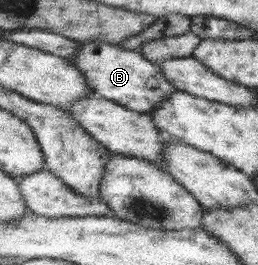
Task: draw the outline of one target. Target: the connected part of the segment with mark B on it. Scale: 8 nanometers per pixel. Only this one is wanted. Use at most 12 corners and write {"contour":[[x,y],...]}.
{"contour":[[108,41],[71,62],[96,95],[151,113],[172,93],[158,62]]}

